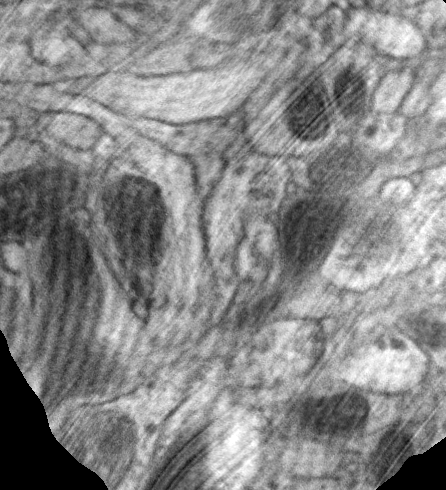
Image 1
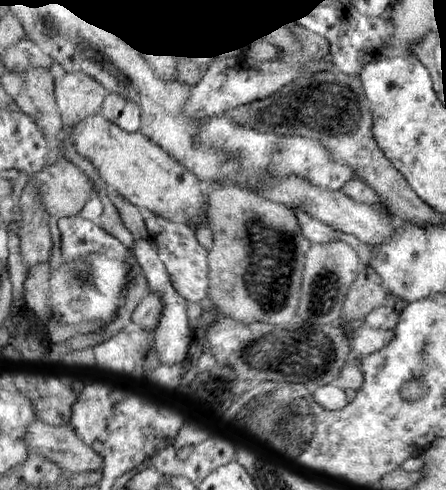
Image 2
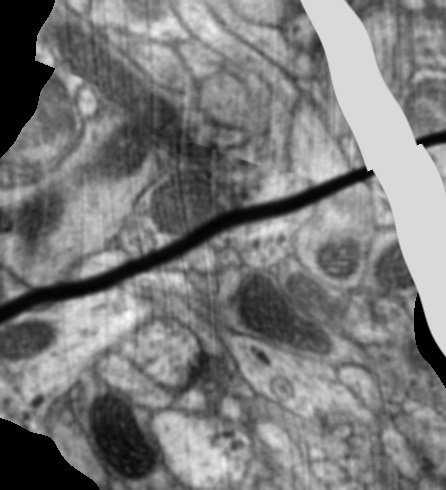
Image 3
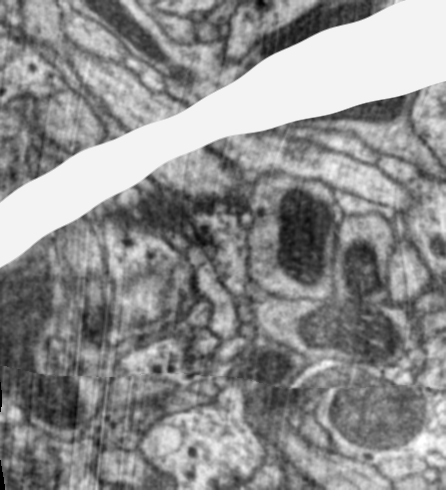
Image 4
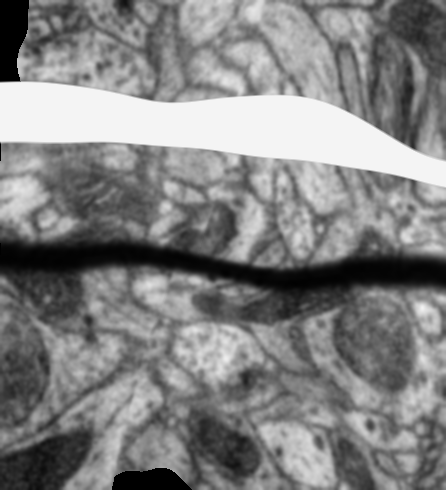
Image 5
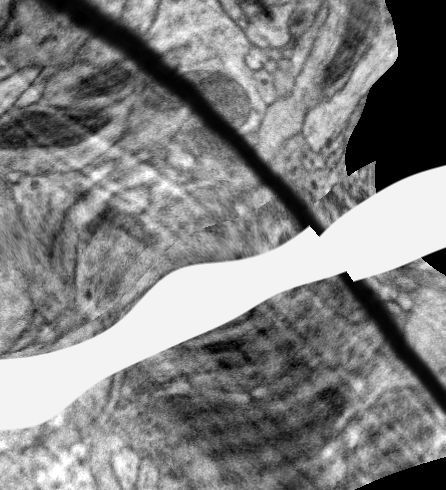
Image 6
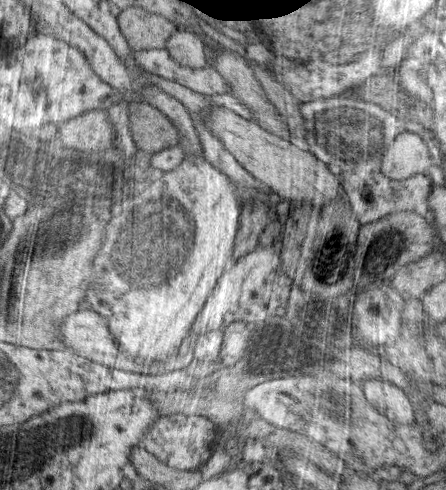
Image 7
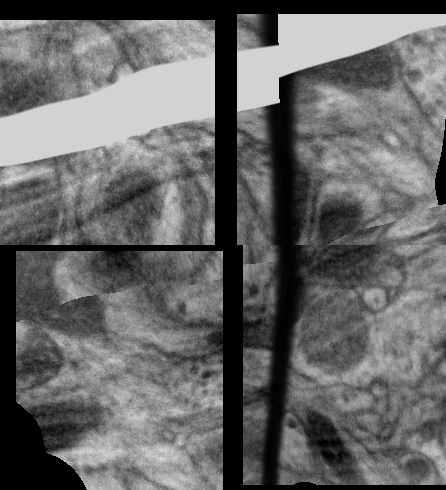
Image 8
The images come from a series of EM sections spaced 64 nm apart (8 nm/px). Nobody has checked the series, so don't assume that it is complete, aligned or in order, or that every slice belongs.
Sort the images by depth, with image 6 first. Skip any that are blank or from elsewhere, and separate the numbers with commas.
6, 4, 2, 8, 5, 1, 7, 3

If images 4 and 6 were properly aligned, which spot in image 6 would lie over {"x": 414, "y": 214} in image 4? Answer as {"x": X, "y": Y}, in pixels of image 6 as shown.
{"x": 53, "y": 47}

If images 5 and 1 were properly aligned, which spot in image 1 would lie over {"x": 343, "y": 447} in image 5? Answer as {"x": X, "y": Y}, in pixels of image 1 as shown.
{"x": 411, "y": 323}

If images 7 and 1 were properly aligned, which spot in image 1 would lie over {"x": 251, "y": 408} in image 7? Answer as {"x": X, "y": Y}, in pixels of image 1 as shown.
{"x": 330, "y": 290}

